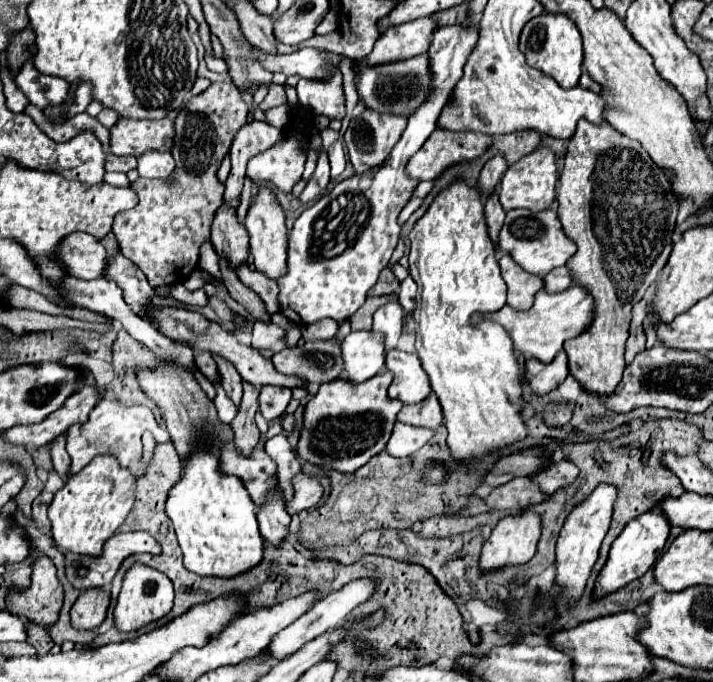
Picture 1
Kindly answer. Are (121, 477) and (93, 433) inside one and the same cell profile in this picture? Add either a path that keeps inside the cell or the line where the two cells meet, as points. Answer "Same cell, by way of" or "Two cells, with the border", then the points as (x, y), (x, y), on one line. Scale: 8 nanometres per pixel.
Two cells, with the border (69, 473), (77, 474), (81, 472), (96, 456), (103, 453), (116, 456), (118, 462), (123, 467), (132, 469)

